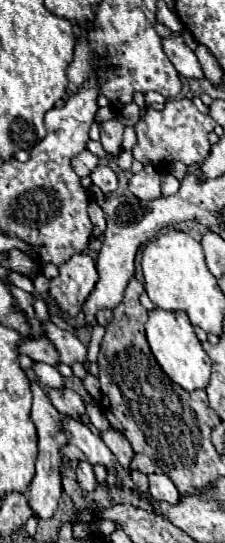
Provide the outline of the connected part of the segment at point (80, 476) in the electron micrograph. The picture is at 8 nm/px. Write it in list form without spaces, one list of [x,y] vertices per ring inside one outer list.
[[[80,462],[78,464],[78,468],[76,468],[76,482],[78,482],[82,492],[92,492],[98,486],[96,476],[92,472],[92,464],[88,464],[88,462]]]

